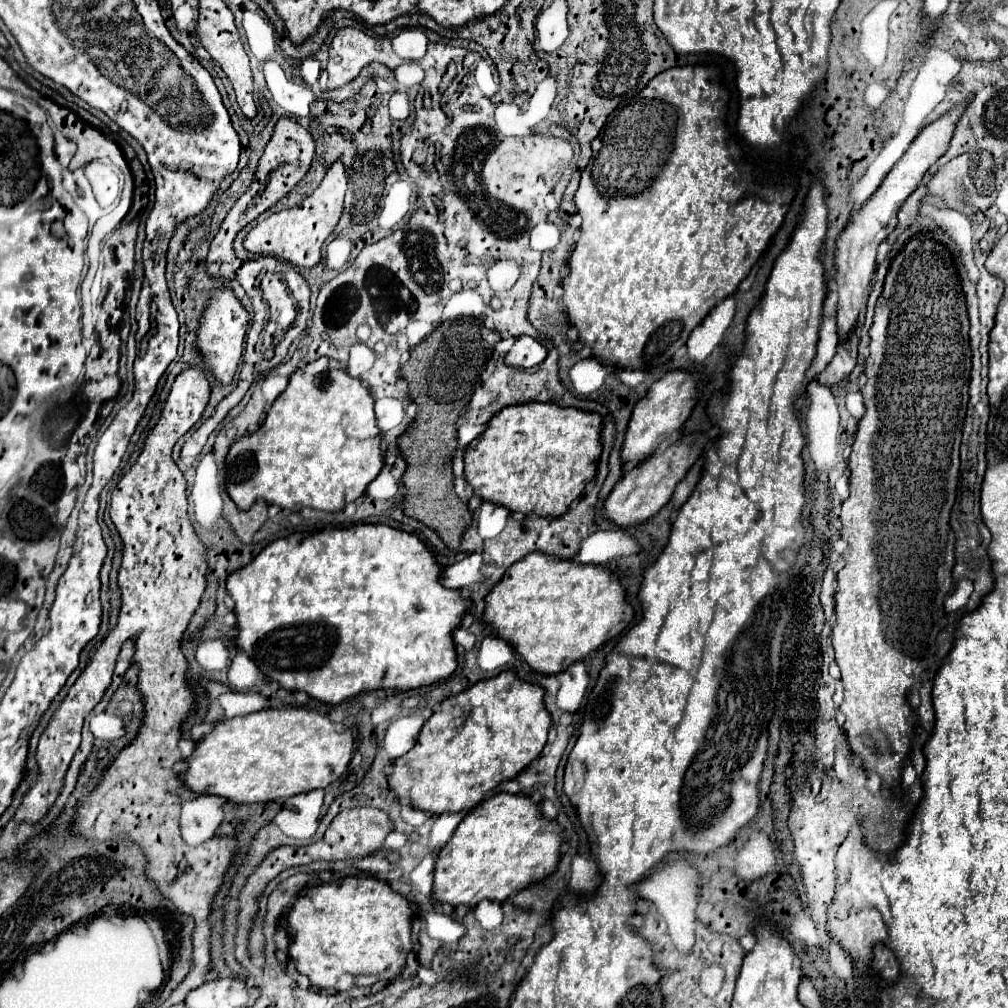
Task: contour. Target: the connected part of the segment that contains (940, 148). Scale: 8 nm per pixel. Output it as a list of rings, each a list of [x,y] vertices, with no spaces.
[[[963,105],[955,107],[941,119],[927,125],[915,141],[909,145],[905,155],[893,165],[893,169],[883,179],[881,187],[869,197],[869,201],[861,207],[861,211],[849,221],[843,233],[837,239],[835,251],[835,265],[837,265],[837,285],[839,285],[839,305],[837,305],[837,335],[839,341],[845,341],[859,321],[859,313],[865,307],[865,293],[871,285],[871,277],[875,273],[875,255],[879,243],[895,229],[897,225],[897,211],[903,201],[917,189],[925,171],[947,151],[947,145],[953,135],[953,127],[963,113]]]

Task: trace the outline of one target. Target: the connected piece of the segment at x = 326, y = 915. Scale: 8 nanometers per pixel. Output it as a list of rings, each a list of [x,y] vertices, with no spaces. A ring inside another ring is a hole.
[[[345,877],[339,883],[317,885],[305,895],[299,895],[287,915],[293,939],[289,943],[289,957],[301,975],[307,975],[313,987],[351,991],[353,987],[371,987],[377,981],[391,981],[405,965],[405,955],[411,945],[411,907],[405,897],[391,891],[391,887],[373,877]]]

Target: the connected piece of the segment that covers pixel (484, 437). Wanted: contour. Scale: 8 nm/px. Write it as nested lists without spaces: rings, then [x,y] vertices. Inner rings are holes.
[[[553,403],[509,405],[495,413],[485,431],[473,439],[463,455],[465,481],[481,501],[509,509],[511,513],[535,513],[541,517],[559,517],[581,495],[585,485],[595,477],[601,455],[599,443],[601,417],[579,409],[565,409]]]

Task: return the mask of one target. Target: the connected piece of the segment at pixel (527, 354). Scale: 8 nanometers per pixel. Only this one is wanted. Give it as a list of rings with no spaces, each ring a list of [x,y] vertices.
[[[517,337],[513,347],[505,355],[505,365],[509,367],[535,367],[547,357],[547,349],[541,341],[533,337]]]

